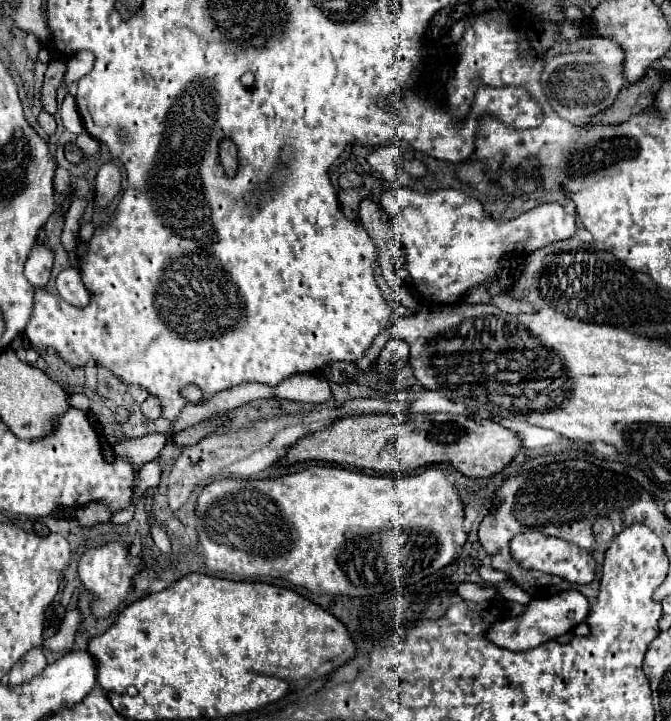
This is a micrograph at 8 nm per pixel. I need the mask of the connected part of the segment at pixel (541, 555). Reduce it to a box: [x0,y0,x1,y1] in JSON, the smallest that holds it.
[511,531,595,583]

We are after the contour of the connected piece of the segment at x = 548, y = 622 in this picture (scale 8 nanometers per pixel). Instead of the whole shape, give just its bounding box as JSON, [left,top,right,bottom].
[485,591,589,651]

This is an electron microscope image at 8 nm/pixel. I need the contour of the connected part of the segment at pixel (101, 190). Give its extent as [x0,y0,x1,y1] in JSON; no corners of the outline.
[96,161,121,207]

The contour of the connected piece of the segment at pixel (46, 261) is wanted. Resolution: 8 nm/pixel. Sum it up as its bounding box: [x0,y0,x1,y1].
[25,243,53,287]

